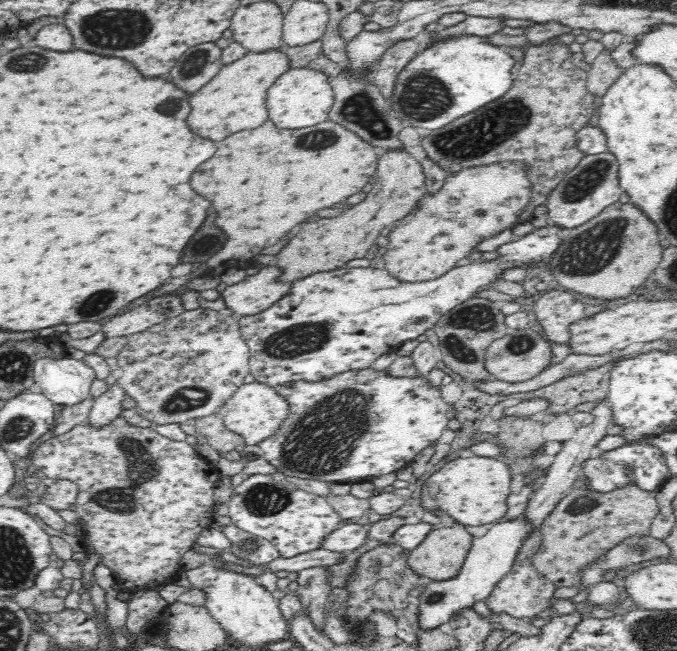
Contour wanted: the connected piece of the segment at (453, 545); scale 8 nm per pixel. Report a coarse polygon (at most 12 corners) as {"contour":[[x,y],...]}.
{"contour":[[466,526],[433,528],[408,566],[430,580],[458,576],[472,540]]}

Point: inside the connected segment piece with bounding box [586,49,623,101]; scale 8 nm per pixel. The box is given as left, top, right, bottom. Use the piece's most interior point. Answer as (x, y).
(603, 72)

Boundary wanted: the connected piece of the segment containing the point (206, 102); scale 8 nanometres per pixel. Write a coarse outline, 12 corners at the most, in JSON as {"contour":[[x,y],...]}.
{"contour":[[277,48],[246,52],[190,97],[188,128],[224,140],[268,118],[288,69]]}

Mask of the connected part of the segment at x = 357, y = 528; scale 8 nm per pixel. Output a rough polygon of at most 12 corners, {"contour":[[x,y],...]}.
{"contour":[[341,524],[322,547],[347,553],[366,544],[368,526]]}

